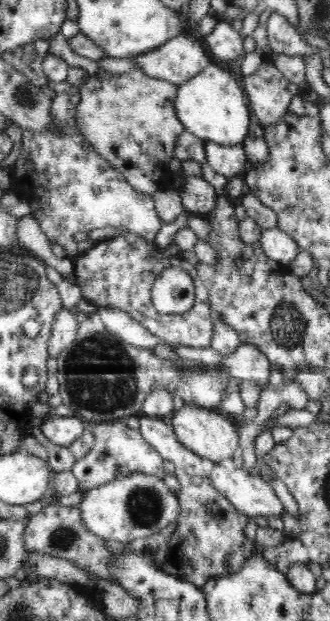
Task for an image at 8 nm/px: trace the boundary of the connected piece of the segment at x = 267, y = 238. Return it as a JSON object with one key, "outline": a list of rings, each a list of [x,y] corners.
{"outline":[[[278,227],[262,229],[259,242],[267,257],[286,265],[290,264],[300,252],[297,242]]]}

